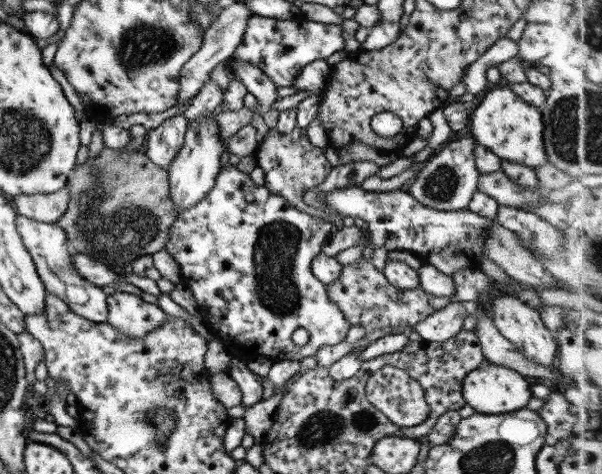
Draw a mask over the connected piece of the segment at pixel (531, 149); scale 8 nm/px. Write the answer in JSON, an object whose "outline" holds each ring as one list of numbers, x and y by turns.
{"outline":[[501,82,484,95,484,99,472,110,469,124,476,143,489,149,501,160,524,164,532,169,548,162,540,108,524,101,508,83]]}

